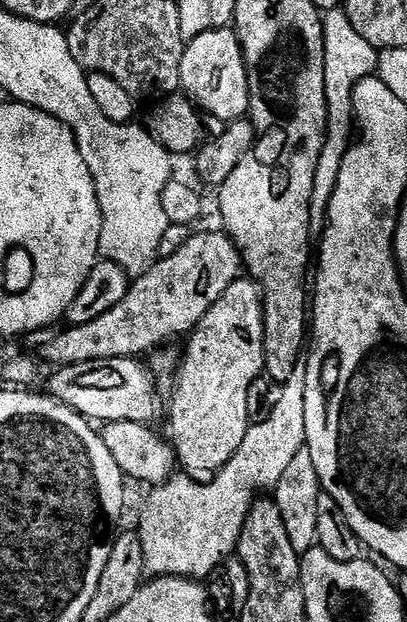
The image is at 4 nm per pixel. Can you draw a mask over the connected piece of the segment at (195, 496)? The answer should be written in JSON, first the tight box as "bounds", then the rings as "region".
{"bounds":[136,375,306,581],"region":[[[297,375],[282,386],[281,396],[275,402],[270,419],[260,425],[251,425],[245,439],[225,467],[219,469],[208,481],[200,481],[186,475],[177,475],[162,485],[152,488],[139,509],[136,532],[144,552],[144,572],[150,578],[184,577],[187,580],[203,581],[225,558],[238,550],[240,533],[248,511],[259,491],[271,490],[279,484],[281,476],[292,463],[297,453],[306,446],[305,415],[303,414],[303,378]]]}

